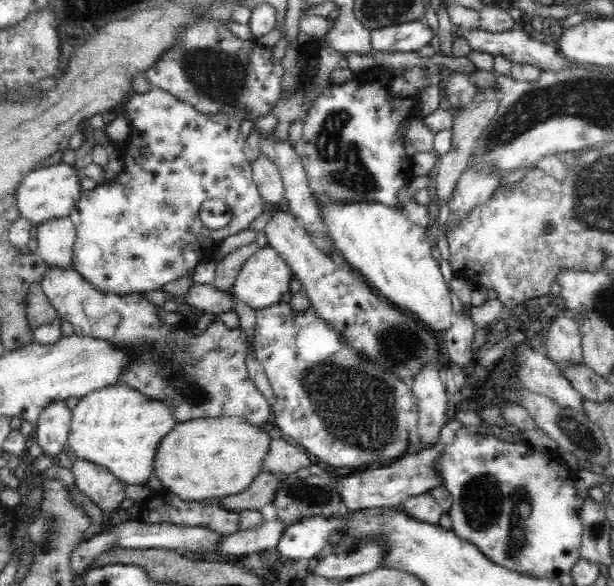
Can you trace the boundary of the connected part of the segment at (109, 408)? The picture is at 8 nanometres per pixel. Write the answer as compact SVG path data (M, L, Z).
M115 384L89 392L71 409L71 423L68 433L68 444L73 459L85 460L96 466L109 470L117 479L127 485L147 485L153 475L153 464L160 441L172 432L176 426L172 410L162 401L152 400L128 385Z

